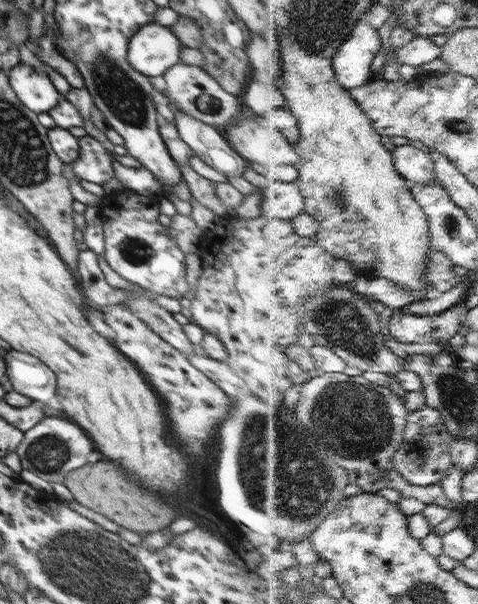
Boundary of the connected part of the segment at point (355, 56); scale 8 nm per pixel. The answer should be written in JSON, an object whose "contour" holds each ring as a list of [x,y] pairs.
{"contour":[[[364,17],[353,31],[353,37],[349,37],[349,41],[337,53],[334,66],[339,82],[352,91],[378,78],[371,72],[371,65],[381,47],[383,41],[379,29],[372,25],[368,17]]]}

